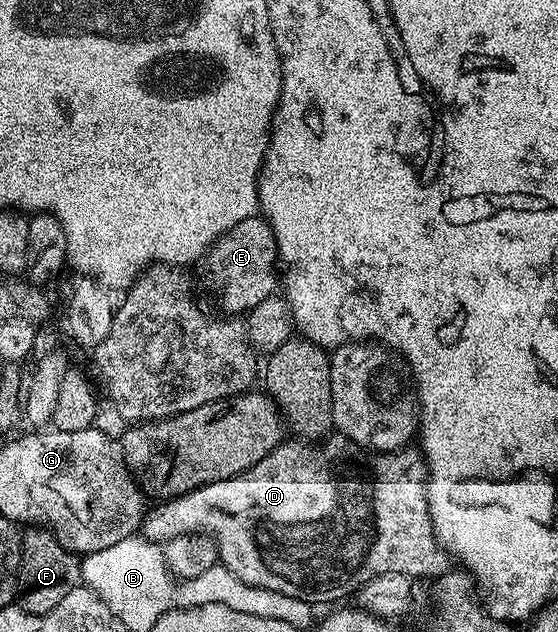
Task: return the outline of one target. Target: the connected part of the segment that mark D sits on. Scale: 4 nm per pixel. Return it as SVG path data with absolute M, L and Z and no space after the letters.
M339 433L329 434L313 443L308 441L288 442L281 442L279 447L273 449L266 457L262 457L262 461L258 461L258 465L254 465L249 471L244 471L229 479L214 481L210 485L202 485L198 489L187 491L185 495L177 495L157 502L155 504L157 507L153 511L151 508L144 516L143 538L147 539L149 543L163 545L179 535L207 535L216 545L219 562L230 573L234 573L234 577L238 577L238 581L246 581L246 585L254 585L262 589L274 589L274 593L286 593L286 597L298 597L313 605L339 604L344 601L339 601L339 599L344 599L347 595L348 598L355 596L360 587L366 585L366 581L370 581L374 577L382 577L382 573L402 573L417 581L432 581L450 570L450 556L436 540L434 533L434 525L428 508L428 464L425 463L423 454L419 450L401 449L369 454L365 448L360 447L357 443L352 443L345 435Z

